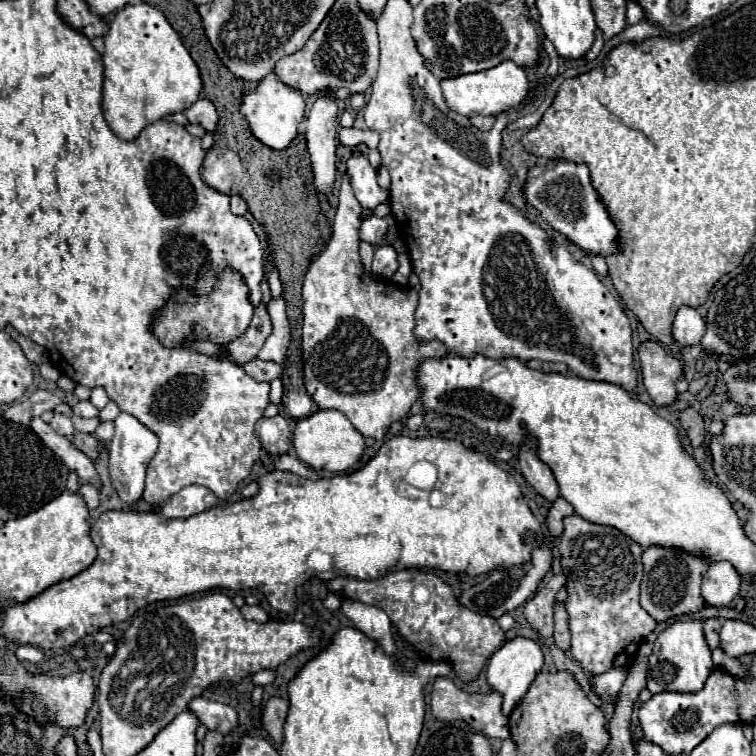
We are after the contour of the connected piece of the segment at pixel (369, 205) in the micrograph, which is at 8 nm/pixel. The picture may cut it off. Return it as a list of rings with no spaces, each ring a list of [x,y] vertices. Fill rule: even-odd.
[[[366,154],[350,156],[348,174],[350,174],[350,180],[352,180],[354,196],[358,198],[360,206],[362,206],[360,220],[366,220],[366,218],[374,216],[374,208],[378,204],[388,202],[390,194],[376,184],[376,170],[370,166]]]

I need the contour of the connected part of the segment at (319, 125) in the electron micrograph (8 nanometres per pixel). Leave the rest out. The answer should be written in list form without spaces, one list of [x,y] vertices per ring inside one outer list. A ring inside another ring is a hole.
[[[318,96],[302,124],[312,160],[314,184],[318,192],[330,196],[336,180],[336,134],[338,134],[338,104],[336,100]]]

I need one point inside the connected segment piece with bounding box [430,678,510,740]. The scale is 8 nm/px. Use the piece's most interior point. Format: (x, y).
(482, 711)

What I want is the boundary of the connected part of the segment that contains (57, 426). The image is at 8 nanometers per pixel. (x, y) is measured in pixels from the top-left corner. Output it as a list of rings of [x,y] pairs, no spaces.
[[[54,412],[52,420],[50,420],[50,426],[52,426],[58,434],[62,434],[62,436],[72,436],[72,434],[74,434],[74,426],[72,426],[70,416],[60,414],[60,412]]]

